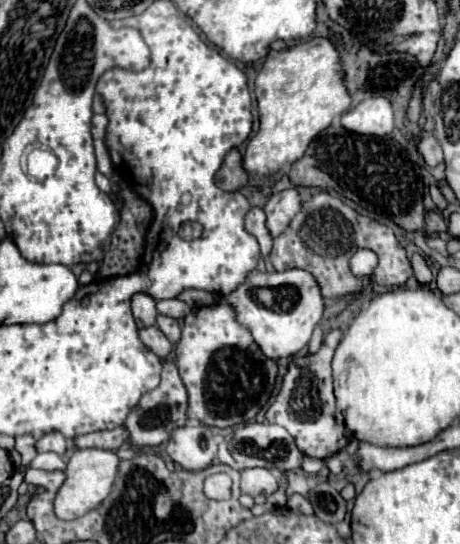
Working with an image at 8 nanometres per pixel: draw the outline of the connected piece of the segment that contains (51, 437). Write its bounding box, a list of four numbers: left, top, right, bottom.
[36,431,66,455]

